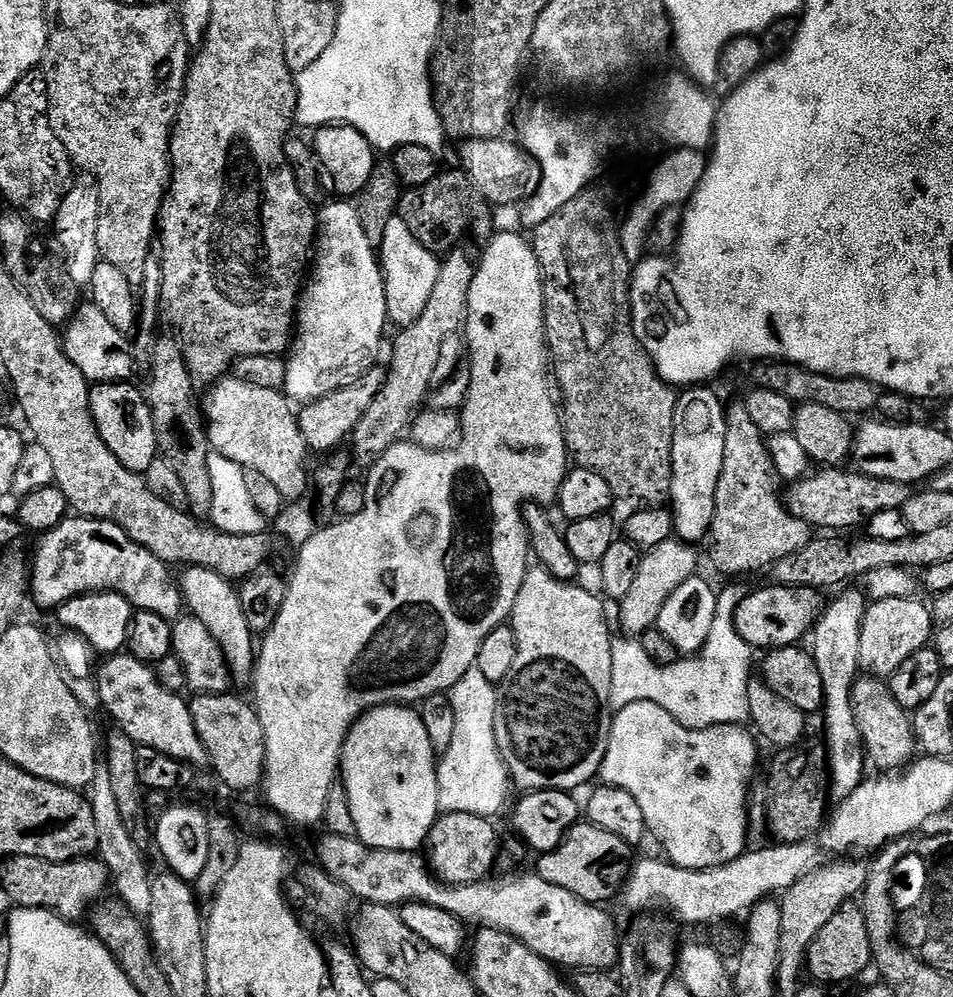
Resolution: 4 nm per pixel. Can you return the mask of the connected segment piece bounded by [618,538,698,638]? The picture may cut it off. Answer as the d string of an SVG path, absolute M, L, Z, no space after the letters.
M669 538L662 541L656 548L647 549L639 557L634 582L631 583L626 596L618 601L620 628L624 631L621 633L632 638L639 638L655 625L664 599L674 590L678 590L678 586L682 586L682 582L697 575L696 551L697 549L691 544Z

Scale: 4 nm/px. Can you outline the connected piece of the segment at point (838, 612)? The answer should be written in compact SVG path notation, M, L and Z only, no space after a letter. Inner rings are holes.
M848 592L840 596L832 605L823 609L822 615L816 622L816 627L810 633L812 648L810 655L816 661L816 669L824 686L823 703L828 708L828 721L824 724L824 740L826 746L826 760L830 772L830 794L844 802L852 792L863 782L866 771L866 762L857 752L861 751L861 739L857 729L852 703L853 656L860 650L860 622L864 619L866 600L859 592ZM852 656L852 660L851 660Z

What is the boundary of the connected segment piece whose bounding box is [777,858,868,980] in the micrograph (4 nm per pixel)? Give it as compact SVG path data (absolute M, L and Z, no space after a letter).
M842 858L828 867L814 866L781 895L779 906L782 921L780 923L779 956L777 975L786 980L794 980L803 971L810 942L817 937L830 918L844 904L855 899L866 886L868 868Z

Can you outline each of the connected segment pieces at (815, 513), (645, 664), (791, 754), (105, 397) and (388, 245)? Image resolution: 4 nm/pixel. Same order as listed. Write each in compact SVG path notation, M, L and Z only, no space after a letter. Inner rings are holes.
M824 466L816 470L816 473L813 471L811 474L801 476L799 480L789 483L787 485L788 500L786 496L786 507L789 515L807 524L809 529L812 530L816 530L816 528L856 528L860 523L861 527L874 514L896 512L908 501L910 492L903 484L874 478L873 476L864 476L855 470L840 471L844 470L839 470L834 466Z
M730 586L723 591L720 590L717 593L716 606L714 620L711 623L711 630L706 638L704 645L701 646L700 651L695 654L685 655L683 658L677 658L670 664L656 664L650 658L646 658L646 654L642 650L642 646L635 639L632 638L620 638L616 645L611 645L610 648L610 660L612 656L612 700L616 703L617 709L630 706L634 702L650 702L654 706L662 706L662 710L666 710L666 714L670 714L672 720L676 720L683 728L713 728L714 726L722 726L723 724L739 724L743 725L748 720L748 685L750 683L750 677L748 677L748 666L754 656L753 649L745 645L744 639L741 636L737 636L735 631L732 631L732 625L735 621L737 606L745 600L748 590L747 587L742 586Z
M784 750L768 772L768 828L782 844L798 844L821 827L824 802L820 798L820 772L816 760L808 752ZM820 824L820 825L819 825Z
M128 382L115 384L92 384L88 390L88 411L92 414L92 423L100 441L106 445L128 472L144 474L158 459L155 442L154 422L143 395Z
M399 220L391 221L386 228L382 241L382 270L384 272L384 288L382 284L382 294L384 297L384 308L386 316L396 324L395 327L401 328L406 325L412 325L414 321L421 316L425 309L426 302L429 301L430 294L433 293L434 282L440 273L439 259L437 260L428 252L419 241L413 238L404 228L404 224Z

